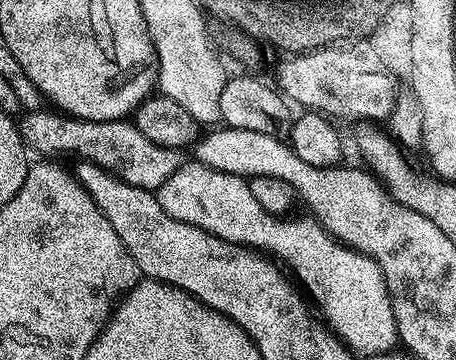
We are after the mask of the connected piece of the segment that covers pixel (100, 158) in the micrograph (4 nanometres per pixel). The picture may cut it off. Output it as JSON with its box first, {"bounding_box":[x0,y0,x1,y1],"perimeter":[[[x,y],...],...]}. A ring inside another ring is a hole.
{"bounding_box":[18,110,181,190],"perimeter":[[[28,110],[19,117],[18,127],[25,148],[36,152],[40,158],[77,156],[80,162],[96,164],[111,176],[139,188],[158,190],[178,170],[181,153],[175,148],[163,148],[136,128],[135,123],[123,120],[80,120],[76,116],[61,114],[56,110]]]}

